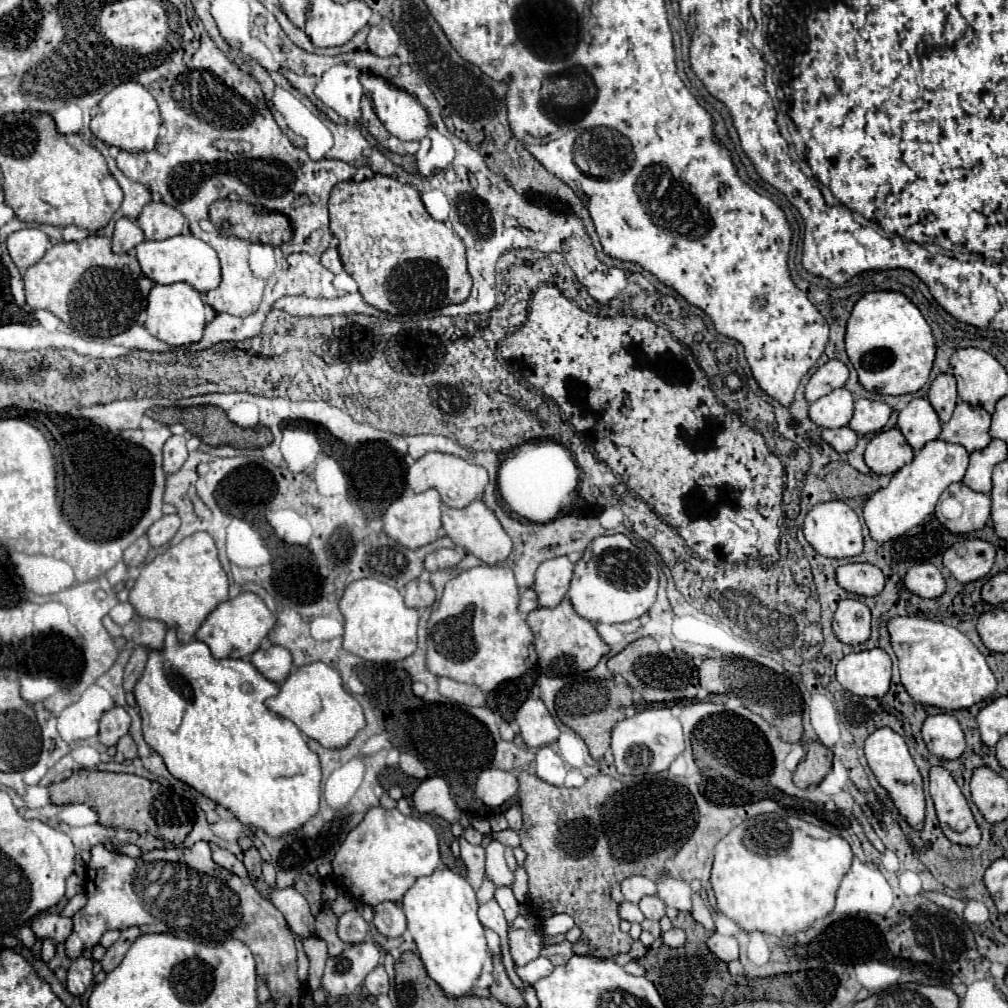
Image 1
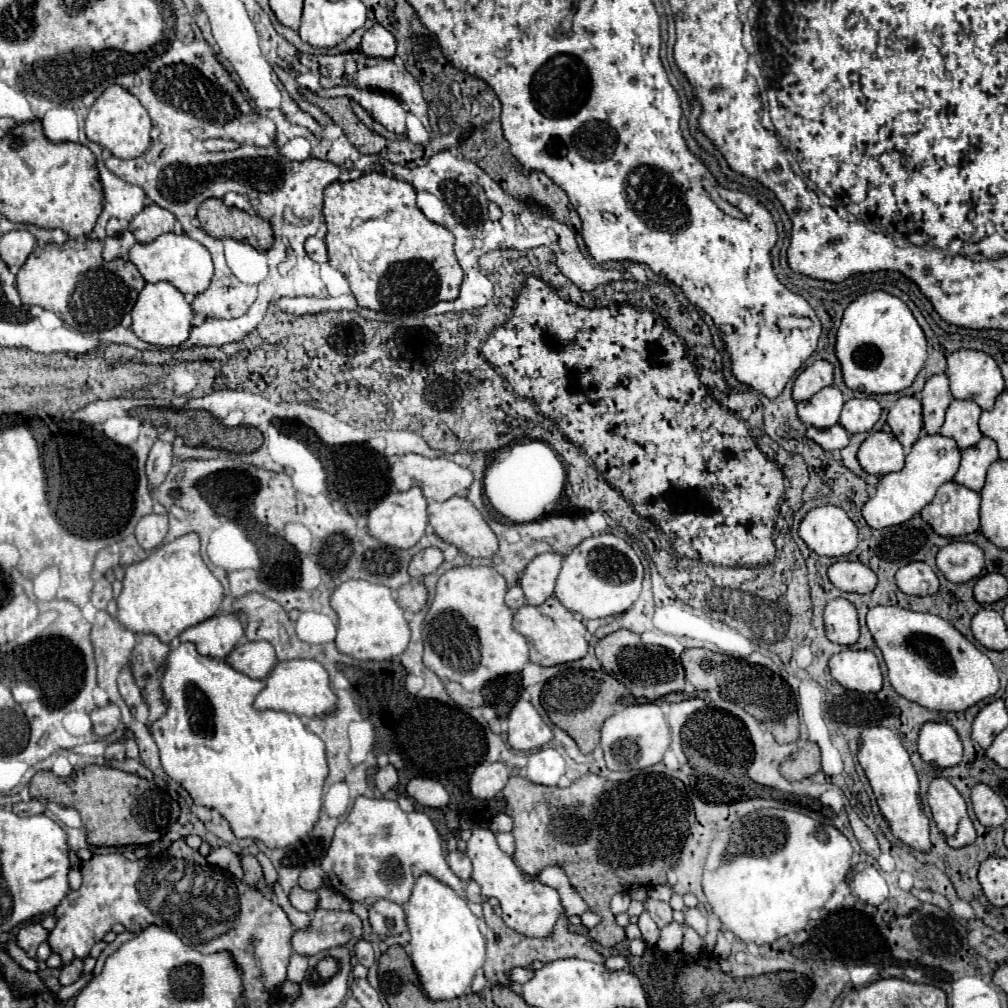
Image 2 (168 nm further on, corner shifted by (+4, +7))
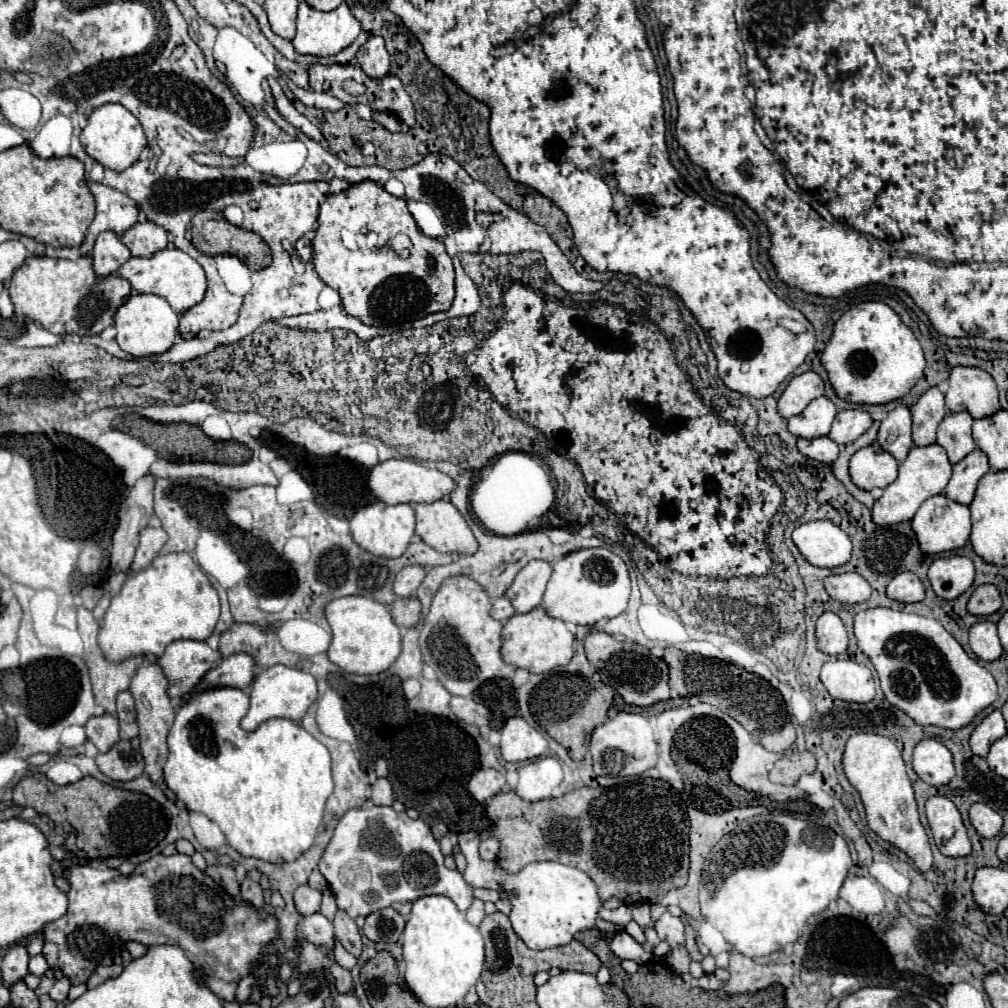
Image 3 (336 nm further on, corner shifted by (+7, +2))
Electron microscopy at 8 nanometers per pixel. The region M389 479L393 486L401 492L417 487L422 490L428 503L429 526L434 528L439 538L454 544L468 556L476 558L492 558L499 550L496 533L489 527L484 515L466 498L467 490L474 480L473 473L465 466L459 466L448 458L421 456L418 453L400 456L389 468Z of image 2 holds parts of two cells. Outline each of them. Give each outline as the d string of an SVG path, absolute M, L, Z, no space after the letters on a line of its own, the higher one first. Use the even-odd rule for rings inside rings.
M418 453L404 454L400 456L389 468L389 479L393 486L401 492L417 487L422 490L427 501L445 502L452 496L466 495L468 488L474 480L473 473L465 466L459 466L448 458L421 456Z
M465 495L452 496L445 502L429 501L427 512L429 526L434 528L434 533L444 542L454 544L456 548L466 552L468 556L492 558L498 552L499 543L496 533L492 531L492 527L489 527L480 510Z

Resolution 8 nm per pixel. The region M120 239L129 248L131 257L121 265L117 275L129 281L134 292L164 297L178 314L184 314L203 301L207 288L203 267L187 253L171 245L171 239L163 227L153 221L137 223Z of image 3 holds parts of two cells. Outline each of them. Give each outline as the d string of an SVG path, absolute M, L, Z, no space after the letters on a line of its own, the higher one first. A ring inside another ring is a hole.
M153 221L133 225L120 239L132 257L153 257L154 253L171 245L167 231Z
M173 245L157 251L153 257L131 256L129 261L121 265L117 275L129 281L134 292L164 297L173 311L178 314L184 314L191 307L201 303L206 294L207 279L203 267L187 253L176 249Z

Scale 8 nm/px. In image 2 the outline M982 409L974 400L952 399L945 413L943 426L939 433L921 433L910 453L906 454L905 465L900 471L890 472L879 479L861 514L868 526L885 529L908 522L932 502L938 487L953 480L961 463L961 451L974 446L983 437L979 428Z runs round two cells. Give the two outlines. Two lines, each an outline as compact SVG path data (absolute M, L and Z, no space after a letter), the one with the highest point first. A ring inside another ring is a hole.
M952 399L939 434L954 439L961 451L974 446L983 437L979 428L982 411L974 400Z
M921 433L910 453L906 454L903 468L882 476L877 487L870 492L861 508L865 522L874 529L885 529L908 522L932 502L941 484L953 480L960 463L961 450L954 439L939 433Z

